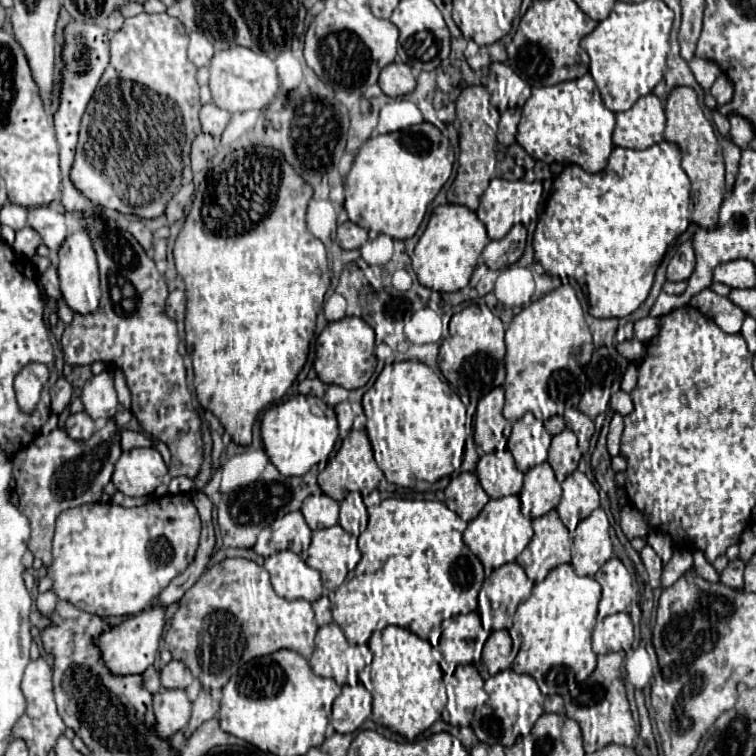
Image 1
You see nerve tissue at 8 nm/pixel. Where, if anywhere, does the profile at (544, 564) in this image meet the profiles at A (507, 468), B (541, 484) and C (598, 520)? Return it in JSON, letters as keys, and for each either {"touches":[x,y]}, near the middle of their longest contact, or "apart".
{"A":"apart","B":{"touches":[544,514]},"C":{"touches":[570,549]}}

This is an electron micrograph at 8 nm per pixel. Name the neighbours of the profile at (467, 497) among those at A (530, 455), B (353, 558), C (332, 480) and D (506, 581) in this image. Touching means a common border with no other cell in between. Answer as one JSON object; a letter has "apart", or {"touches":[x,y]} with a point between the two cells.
{"A":"apart","B":"apart","C":"apart","D":"apart"}

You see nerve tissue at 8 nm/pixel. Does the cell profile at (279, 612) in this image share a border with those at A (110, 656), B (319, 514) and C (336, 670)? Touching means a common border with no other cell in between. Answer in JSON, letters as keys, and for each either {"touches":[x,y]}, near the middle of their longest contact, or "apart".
{"A":{"touches":[163,633]},"B":"apart","C":{"touches":[314,643]}}

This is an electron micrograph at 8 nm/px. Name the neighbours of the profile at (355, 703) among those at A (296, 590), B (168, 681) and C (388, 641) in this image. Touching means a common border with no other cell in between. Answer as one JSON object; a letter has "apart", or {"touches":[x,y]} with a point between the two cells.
{"A":"apart","B":"apart","C":{"touches":[372,698]}}

